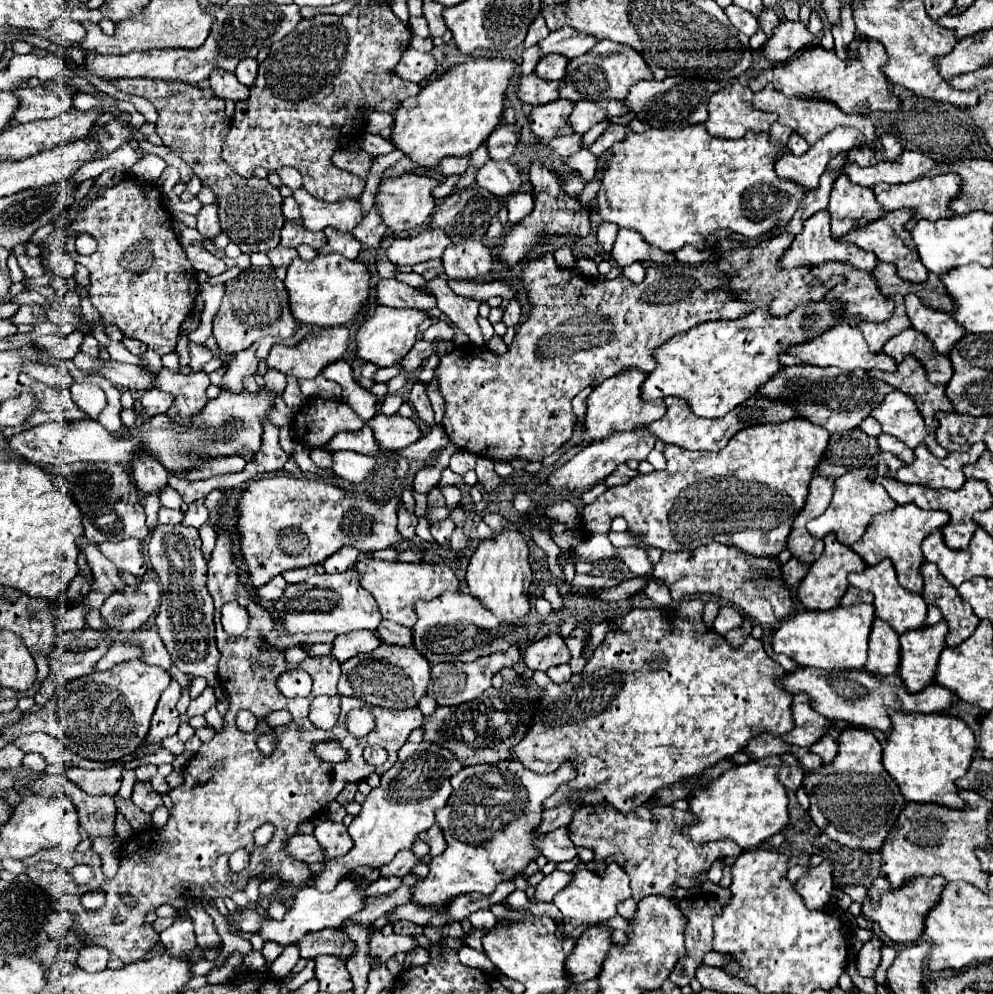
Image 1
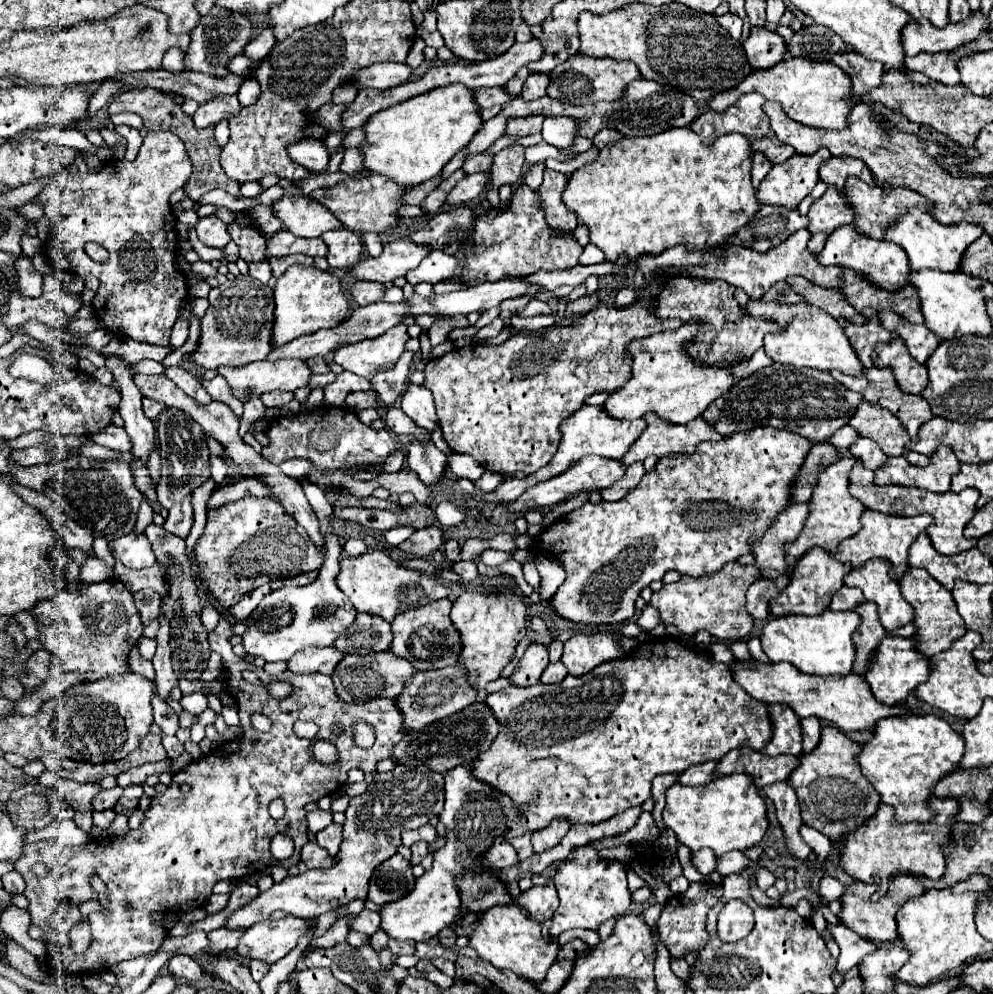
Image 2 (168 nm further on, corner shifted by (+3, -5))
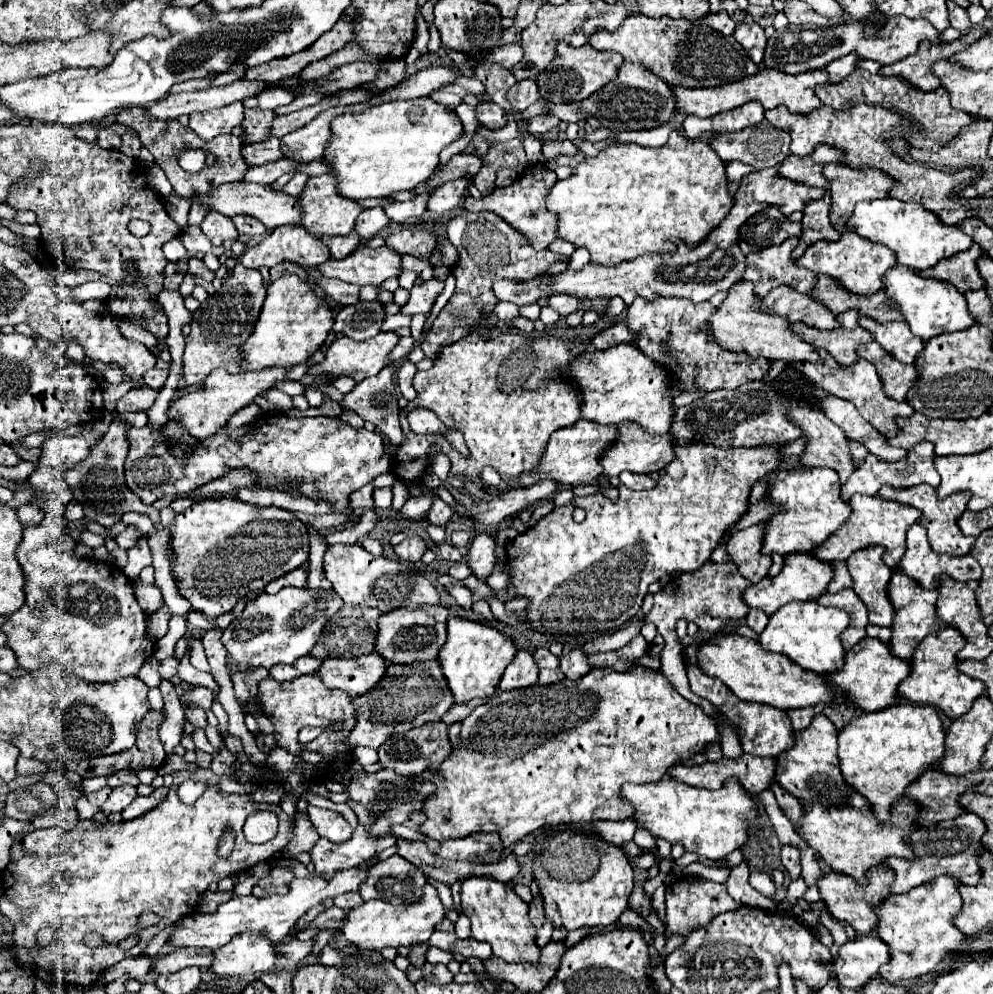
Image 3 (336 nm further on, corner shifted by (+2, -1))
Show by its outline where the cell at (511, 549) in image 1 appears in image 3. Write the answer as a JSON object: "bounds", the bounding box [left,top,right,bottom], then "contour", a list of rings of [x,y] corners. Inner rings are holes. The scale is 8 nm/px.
{"bounds":[439,617,515,703],"contour":[[[451,617],[447,621],[447,643],[439,651],[439,661],[443,667],[443,675],[449,679],[455,703],[463,703],[473,697],[493,695],[505,667],[511,663],[515,653],[515,641],[499,629],[481,621]]]}

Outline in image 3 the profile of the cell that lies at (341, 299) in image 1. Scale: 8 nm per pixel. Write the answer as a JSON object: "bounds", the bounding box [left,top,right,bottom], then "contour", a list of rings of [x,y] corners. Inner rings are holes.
{"bounds":[241,275,335,371],"contour":[[[283,275],[267,287],[267,299],[257,319],[255,331],[241,347],[247,361],[243,369],[253,371],[273,365],[293,367],[307,361],[325,343],[329,331],[333,329],[333,317],[335,313],[329,303],[323,297],[315,295],[315,291],[299,275]]]}

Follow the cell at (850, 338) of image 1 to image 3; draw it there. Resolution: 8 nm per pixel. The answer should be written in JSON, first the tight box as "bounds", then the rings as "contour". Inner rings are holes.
{"bounds":[709,281,817,361],"contour":[[[739,281],[729,289],[727,299],[719,305],[719,311],[709,319],[715,341],[721,347],[729,351],[745,351],[751,357],[765,357],[769,361],[817,361],[817,349],[805,339],[801,339],[801,335],[797,335],[791,329],[791,323],[787,319],[781,319],[781,315],[769,315],[761,311],[757,303],[761,303],[761,297],[753,291],[753,283]]]}

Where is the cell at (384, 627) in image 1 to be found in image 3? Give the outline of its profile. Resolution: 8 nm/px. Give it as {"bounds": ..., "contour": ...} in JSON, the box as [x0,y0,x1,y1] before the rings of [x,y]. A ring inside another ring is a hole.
{"bounds":[311,607,381,657],"contour":[[[341,607],[341,611],[329,619],[321,639],[315,643],[311,655],[329,657],[359,657],[375,651],[377,619],[381,611],[373,607]]]}

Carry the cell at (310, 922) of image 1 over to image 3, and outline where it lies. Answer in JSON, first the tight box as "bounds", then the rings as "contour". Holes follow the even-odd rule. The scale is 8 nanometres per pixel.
{"bounds":[211,933,277,977],"contour":[[[241,933],[215,951],[211,971],[219,977],[245,977],[273,969],[277,959],[277,947],[267,935]]]}

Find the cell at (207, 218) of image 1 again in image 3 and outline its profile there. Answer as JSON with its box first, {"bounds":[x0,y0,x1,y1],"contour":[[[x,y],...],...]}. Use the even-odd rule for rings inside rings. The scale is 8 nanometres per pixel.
{"bounds":[199,211,239,239],"contour":[[[209,211],[209,215],[203,219],[203,223],[199,225],[203,229],[203,233],[209,239],[237,239],[239,235],[235,233],[235,225],[231,219],[225,219],[225,215],[217,215],[215,211]]]}

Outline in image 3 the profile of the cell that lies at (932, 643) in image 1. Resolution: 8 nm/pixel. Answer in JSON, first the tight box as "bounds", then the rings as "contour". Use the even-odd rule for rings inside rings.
{"bounds":[829,637,911,711],"contour":[[[865,637],[853,651],[845,653],[845,665],[841,671],[829,675],[833,685],[843,691],[851,703],[859,705],[865,711],[881,711],[889,705],[897,703],[897,689],[899,683],[911,673],[911,661],[899,659],[891,653],[889,643],[883,643],[881,639]]]}

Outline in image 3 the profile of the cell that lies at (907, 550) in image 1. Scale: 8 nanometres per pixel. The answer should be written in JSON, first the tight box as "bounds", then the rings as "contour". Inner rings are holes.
{"bounds":[815,495,921,567],"contour":[[[853,495],[849,499],[851,507],[853,507],[853,515],[845,521],[845,525],[831,535],[825,543],[821,543],[815,549],[817,559],[829,561],[829,563],[837,563],[837,561],[847,561],[849,555],[853,555],[853,551],[865,549],[869,545],[883,545],[885,551],[885,565],[887,567],[895,567],[899,565],[903,553],[905,553],[905,535],[907,529],[917,523],[921,519],[921,511],[917,511],[915,507],[909,505],[901,505],[895,501],[885,501],[879,497],[867,497],[867,495]]]}

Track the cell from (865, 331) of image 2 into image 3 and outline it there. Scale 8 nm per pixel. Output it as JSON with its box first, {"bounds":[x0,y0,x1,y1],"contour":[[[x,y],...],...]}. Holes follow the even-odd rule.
{"bounds":[793,311,873,367],"contour":[[[845,311],[843,315],[837,317],[841,321],[841,327],[839,329],[831,329],[831,331],[809,327],[805,323],[793,323],[793,329],[797,333],[801,333],[803,339],[809,341],[811,345],[827,349],[837,359],[837,363],[847,367],[847,365],[857,363],[857,359],[859,359],[859,355],[855,351],[857,345],[873,341],[873,335],[869,335],[857,323],[857,317],[859,317],[857,311]]]}

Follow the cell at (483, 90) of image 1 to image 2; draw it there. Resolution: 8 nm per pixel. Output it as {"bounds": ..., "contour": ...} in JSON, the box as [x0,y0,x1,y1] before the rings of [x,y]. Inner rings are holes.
{"bounds":[358,83,480,191],"contour":[[[454,83],[452,87],[438,87],[436,91],[428,91],[416,99],[374,113],[364,123],[366,143],[360,145],[358,151],[364,157],[362,165],[366,171],[384,175],[410,191],[412,187],[436,177],[454,153],[470,143],[480,127],[480,109],[476,109],[472,91]]]}

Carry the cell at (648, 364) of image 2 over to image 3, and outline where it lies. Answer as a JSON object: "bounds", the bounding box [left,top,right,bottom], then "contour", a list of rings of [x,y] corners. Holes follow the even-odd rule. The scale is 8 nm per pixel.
{"bounds":[565,343,675,433],"contour":[[[619,343],[605,351],[593,351],[577,355],[577,359],[565,369],[565,373],[577,381],[583,391],[581,417],[595,423],[623,423],[637,421],[649,433],[667,433],[675,415],[673,377],[665,367],[653,363],[645,353],[637,351],[633,343]]]}

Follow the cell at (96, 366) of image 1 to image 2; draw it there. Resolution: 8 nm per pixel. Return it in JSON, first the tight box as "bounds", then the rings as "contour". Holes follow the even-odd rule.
{"bounds":[130,359,165,375],"contour":[[[144,359],[138,363],[130,364],[130,367],[132,367],[135,373],[143,373],[147,375],[163,374],[165,371],[165,367],[160,362],[151,359]]]}

